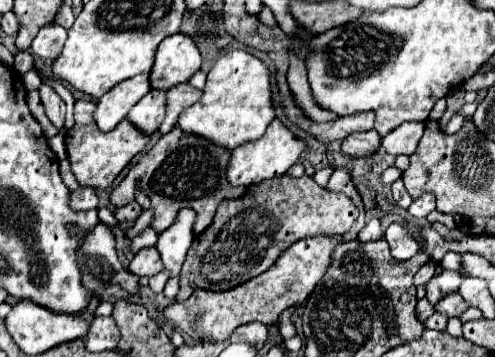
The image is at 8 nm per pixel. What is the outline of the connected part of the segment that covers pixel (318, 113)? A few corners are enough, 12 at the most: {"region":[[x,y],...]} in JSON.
{"region":[[290,56],[287,82],[311,119],[324,123],[337,114],[312,99],[305,64]]}

